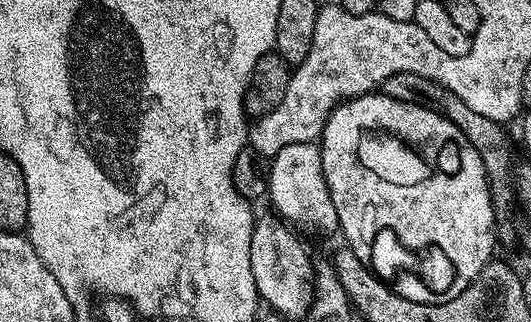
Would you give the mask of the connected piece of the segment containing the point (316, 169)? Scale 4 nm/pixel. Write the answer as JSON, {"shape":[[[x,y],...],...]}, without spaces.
{"shape":[[[317,142],[287,144],[272,155],[268,163],[269,188],[267,202],[280,217],[298,231],[309,234],[329,234],[338,229],[335,204],[331,204],[331,192],[323,176],[321,148]]]}

